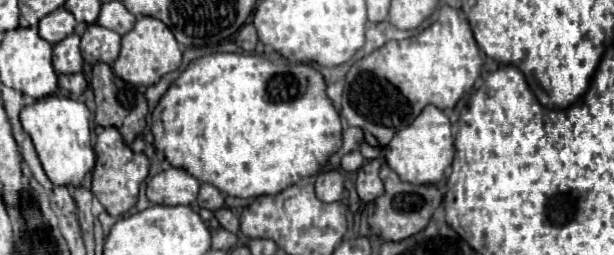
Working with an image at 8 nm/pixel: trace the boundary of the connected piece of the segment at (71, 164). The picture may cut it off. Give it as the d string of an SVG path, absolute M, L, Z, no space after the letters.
M46 96L24 106L20 112L22 128L30 134L46 176L60 186L80 186L86 172L94 166L94 150L90 144L90 110L84 102L66 96Z

